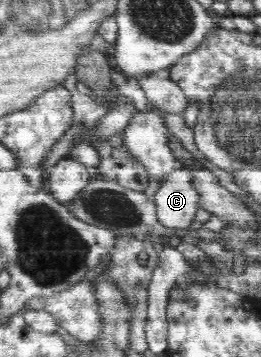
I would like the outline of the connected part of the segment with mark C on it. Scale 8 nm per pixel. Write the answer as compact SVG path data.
M177 167L165 176L155 192L154 203L158 221L181 234L194 220L198 209L198 194L192 185L188 168Z

